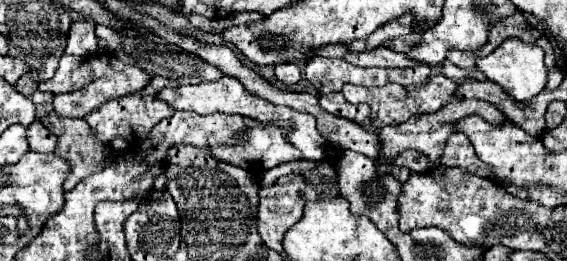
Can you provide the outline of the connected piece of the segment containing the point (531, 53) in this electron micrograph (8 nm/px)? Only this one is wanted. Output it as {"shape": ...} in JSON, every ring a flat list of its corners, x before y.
{"shape":[[518,38,504,40,492,54,488,54,486,58,478,58,476,64,478,70,482,70,488,76,488,80,500,84,504,92,508,92,516,100,532,100,546,86,546,66,542,48,536,44,526,44]]}

